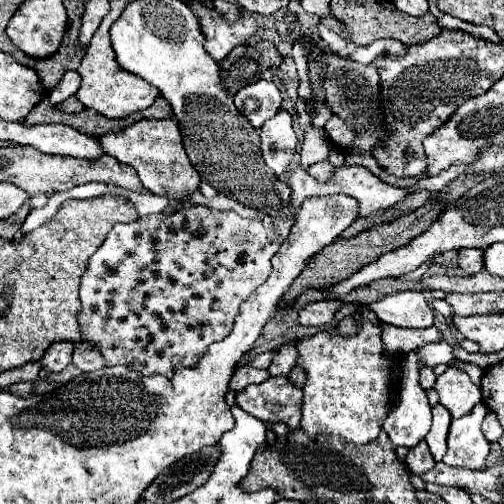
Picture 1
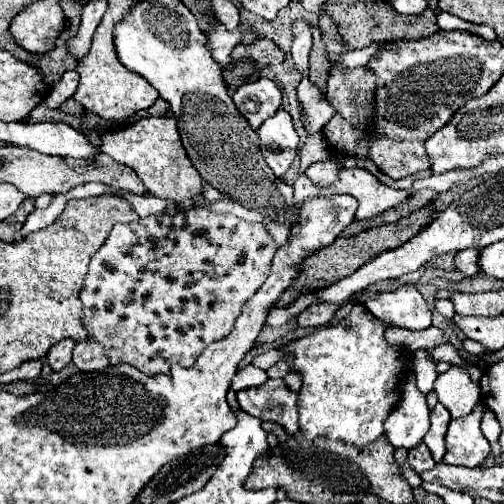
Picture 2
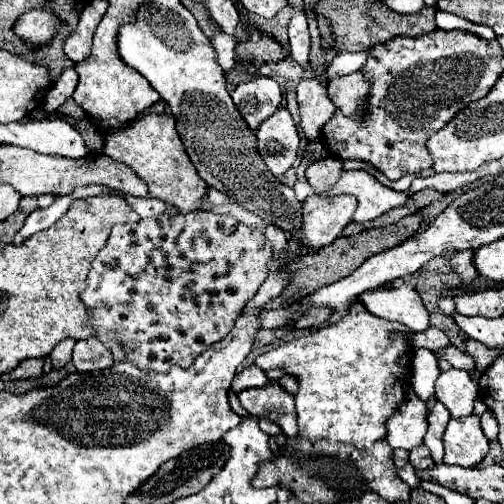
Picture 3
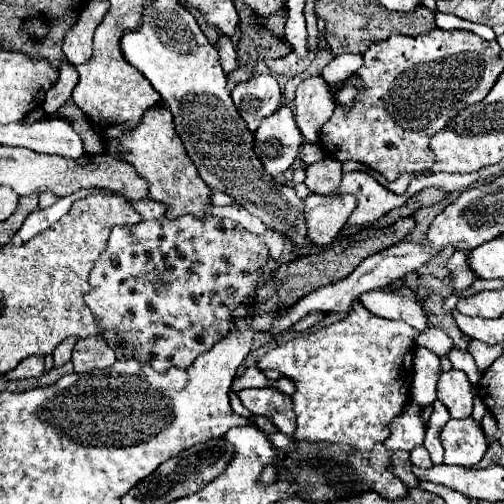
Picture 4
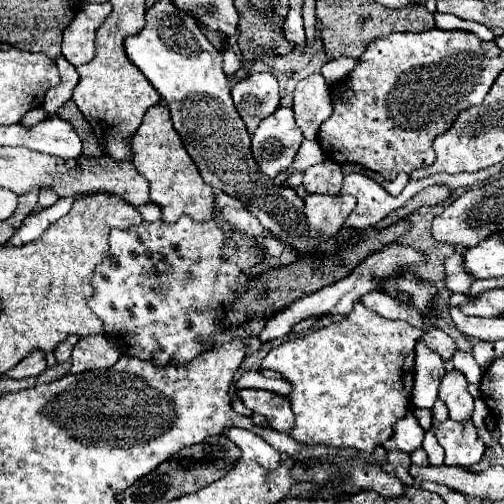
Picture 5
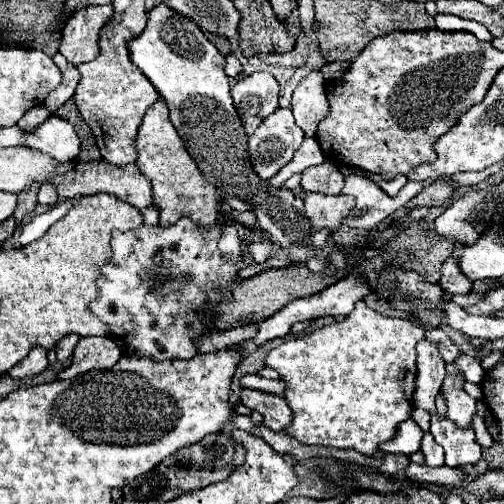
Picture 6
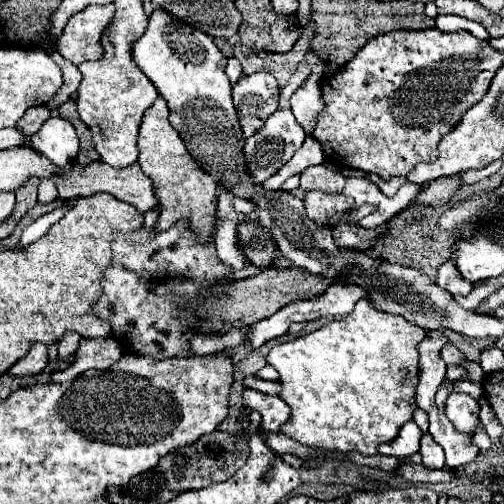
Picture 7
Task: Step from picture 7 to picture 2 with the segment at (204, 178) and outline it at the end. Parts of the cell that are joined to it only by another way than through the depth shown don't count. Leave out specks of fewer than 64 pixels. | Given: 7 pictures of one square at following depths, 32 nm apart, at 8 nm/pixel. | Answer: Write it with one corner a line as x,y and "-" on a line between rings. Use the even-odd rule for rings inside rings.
172,114
166,116
148,116
130,126
124,126
114,132
106,132
102,136
100,150
114,160
134,168
138,178
146,184
152,196
170,200
178,204
182,210
194,208
194,198
204,192
204,182
192,162
186,156
186,150
180,142
180,134
176,128
176,118

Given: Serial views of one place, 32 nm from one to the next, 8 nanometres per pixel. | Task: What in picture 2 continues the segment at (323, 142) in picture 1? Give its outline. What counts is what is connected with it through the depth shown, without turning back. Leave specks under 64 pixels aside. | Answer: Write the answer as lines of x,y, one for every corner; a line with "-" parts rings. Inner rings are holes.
322,133
309,135
304,146
300,150
300,172
305,170
314,162
324,161
330,157
330,148

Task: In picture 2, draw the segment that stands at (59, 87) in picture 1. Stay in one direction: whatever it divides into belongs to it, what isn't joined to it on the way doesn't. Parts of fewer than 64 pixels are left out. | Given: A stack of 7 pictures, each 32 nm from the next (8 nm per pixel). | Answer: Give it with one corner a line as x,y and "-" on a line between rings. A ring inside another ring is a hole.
66,70
46,96
48,108
58,108
64,100
68,100
76,92
76,88
78,88
78,74
74,70

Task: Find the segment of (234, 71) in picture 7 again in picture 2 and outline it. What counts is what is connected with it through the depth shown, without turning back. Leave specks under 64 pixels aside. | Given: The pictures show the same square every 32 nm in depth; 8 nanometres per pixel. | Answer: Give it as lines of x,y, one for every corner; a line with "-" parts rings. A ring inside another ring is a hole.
214,22
212,30
210,30
210,36
208,36
208,48
212,50
212,56
218,60
218,64
222,68
228,68
232,64
232,50
236,44
242,42
242,34
250,30
250,28
236,28
234,34
230,34
222,24

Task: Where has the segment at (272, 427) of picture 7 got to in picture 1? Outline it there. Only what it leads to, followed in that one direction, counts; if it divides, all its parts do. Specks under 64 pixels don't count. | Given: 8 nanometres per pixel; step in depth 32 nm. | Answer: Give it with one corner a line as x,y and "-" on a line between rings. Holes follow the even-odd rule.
268,378
262,384
246,386
236,392
236,404
262,422
284,422
288,430
296,430
300,422
302,390
292,386
286,378

